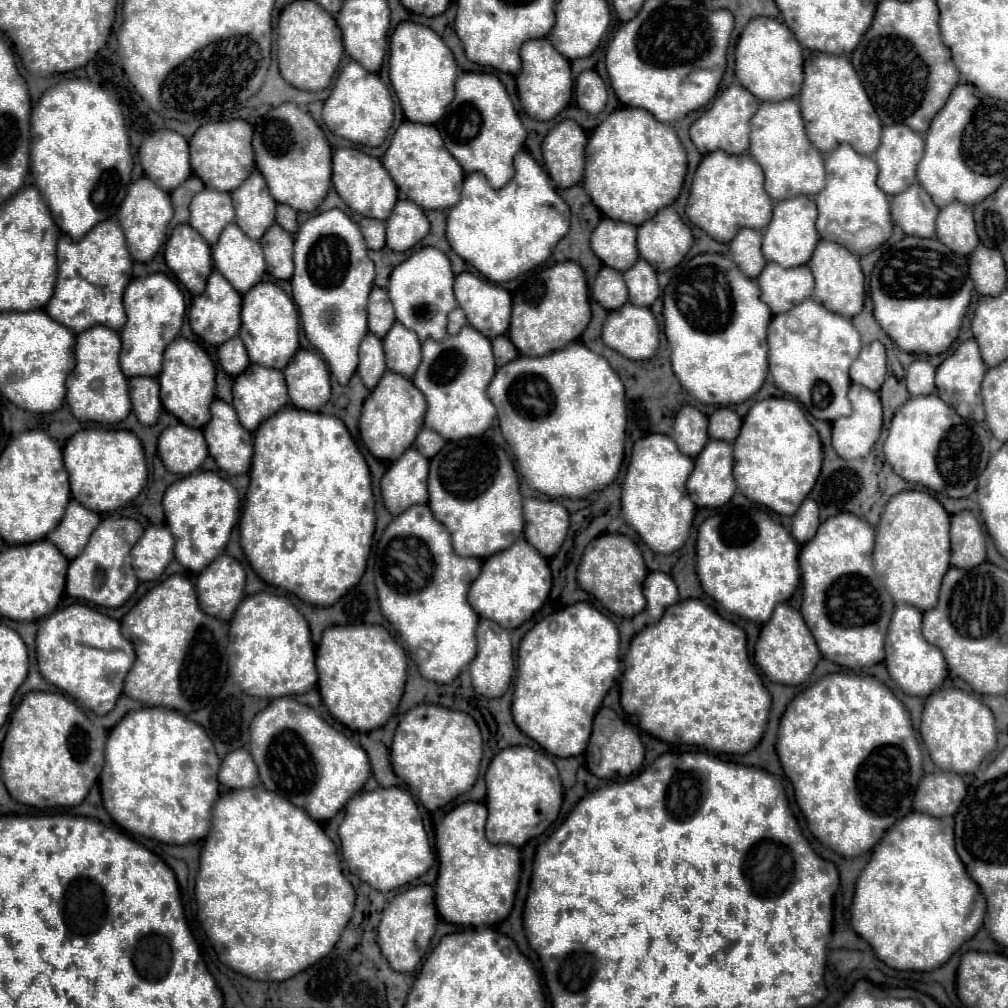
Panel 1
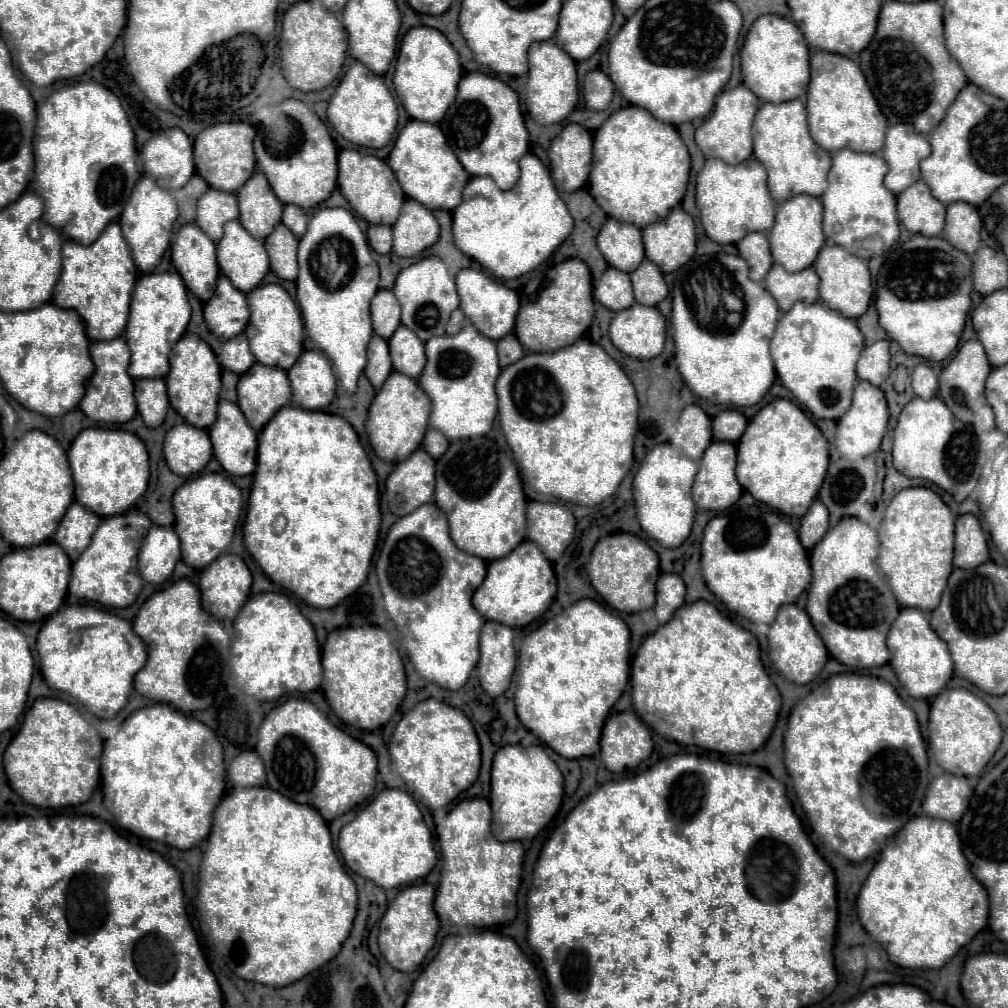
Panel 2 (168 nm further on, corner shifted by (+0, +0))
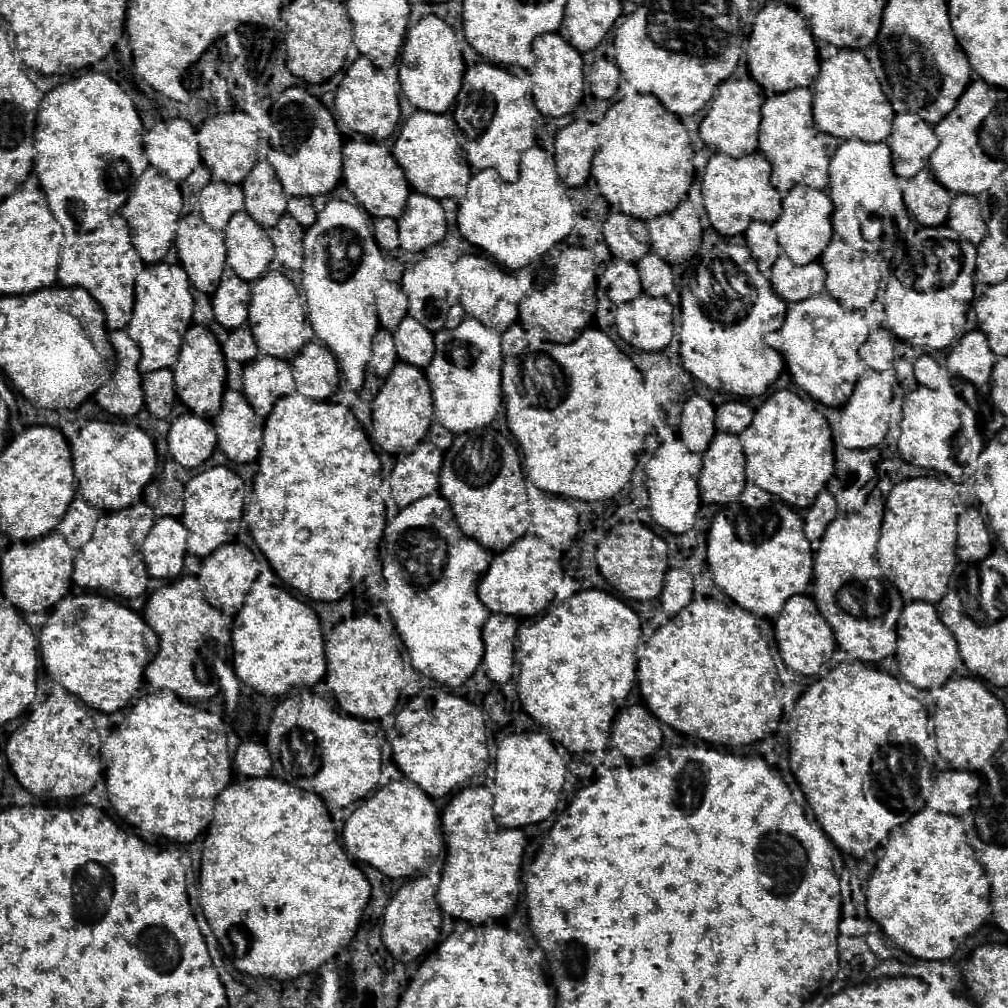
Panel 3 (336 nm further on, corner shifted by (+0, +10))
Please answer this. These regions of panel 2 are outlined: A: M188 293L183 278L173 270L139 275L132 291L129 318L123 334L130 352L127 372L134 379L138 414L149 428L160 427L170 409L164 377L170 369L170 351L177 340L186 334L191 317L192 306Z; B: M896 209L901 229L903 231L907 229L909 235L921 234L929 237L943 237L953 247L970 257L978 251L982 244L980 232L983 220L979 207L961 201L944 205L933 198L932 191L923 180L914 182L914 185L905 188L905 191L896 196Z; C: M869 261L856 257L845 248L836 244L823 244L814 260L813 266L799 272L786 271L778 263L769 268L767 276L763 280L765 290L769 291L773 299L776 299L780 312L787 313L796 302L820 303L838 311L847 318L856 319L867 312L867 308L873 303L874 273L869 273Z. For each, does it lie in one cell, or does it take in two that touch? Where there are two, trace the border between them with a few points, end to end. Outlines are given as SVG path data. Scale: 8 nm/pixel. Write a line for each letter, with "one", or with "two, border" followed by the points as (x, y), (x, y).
A: two, border (163, 378), (141, 377), (134, 380)
B: two, border (946, 205), (944, 220), (940, 235)
C: two, border (811, 268), (817, 275), (818, 299)

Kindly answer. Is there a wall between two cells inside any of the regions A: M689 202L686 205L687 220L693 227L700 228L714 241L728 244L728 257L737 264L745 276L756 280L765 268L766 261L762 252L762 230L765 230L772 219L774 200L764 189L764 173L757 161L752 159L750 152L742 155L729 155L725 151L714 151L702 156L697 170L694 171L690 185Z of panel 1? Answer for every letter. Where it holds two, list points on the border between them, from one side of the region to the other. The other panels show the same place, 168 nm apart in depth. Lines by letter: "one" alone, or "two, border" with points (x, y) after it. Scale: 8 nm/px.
A: two, border (761, 232), (750, 227), (743, 227), (727, 243)

